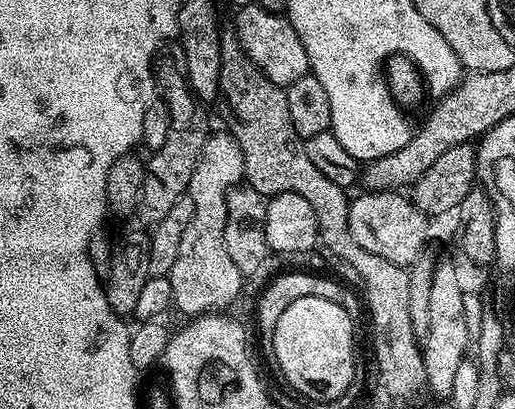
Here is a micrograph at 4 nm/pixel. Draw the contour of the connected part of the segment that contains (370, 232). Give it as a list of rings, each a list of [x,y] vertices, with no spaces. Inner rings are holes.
[[[391,190],[362,193],[349,203],[349,231],[355,242],[361,248],[367,248],[367,252],[391,260],[391,264],[406,268],[412,266],[415,259],[426,253],[430,219],[404,193]]]

